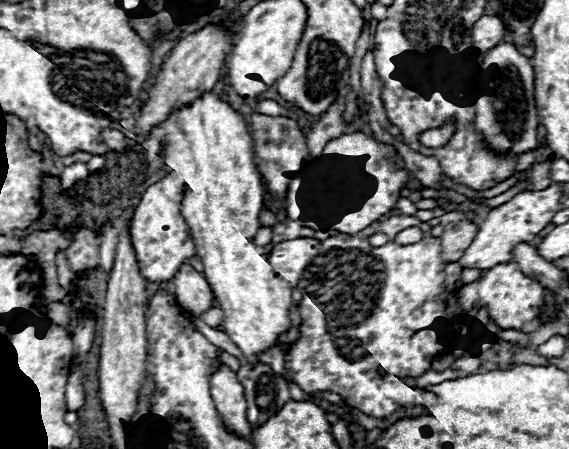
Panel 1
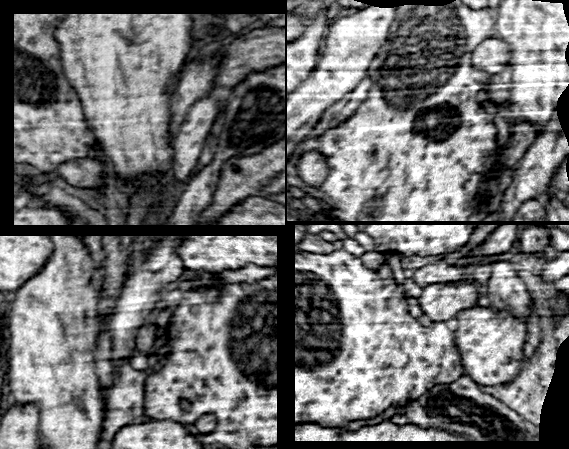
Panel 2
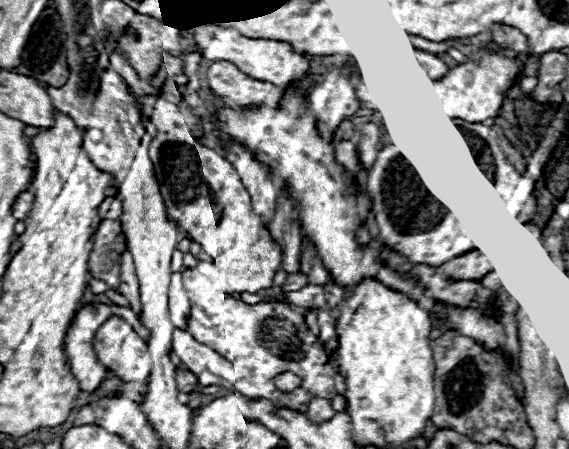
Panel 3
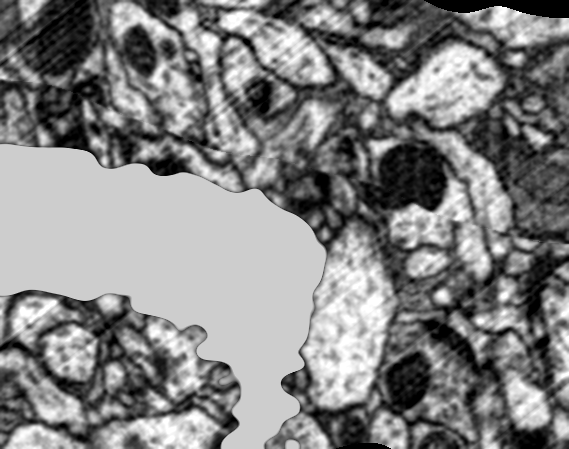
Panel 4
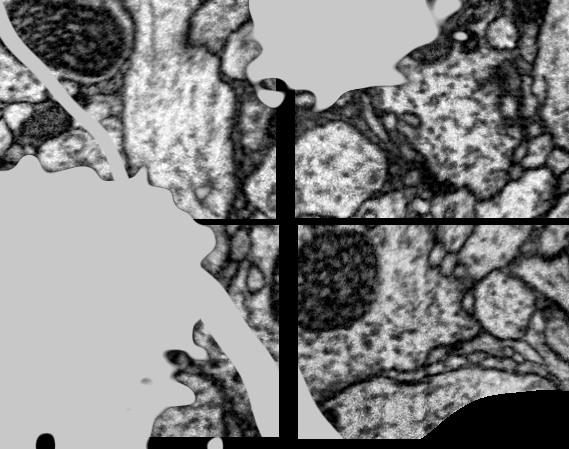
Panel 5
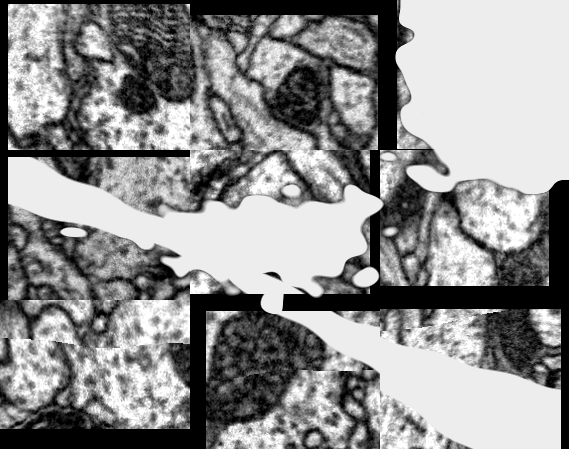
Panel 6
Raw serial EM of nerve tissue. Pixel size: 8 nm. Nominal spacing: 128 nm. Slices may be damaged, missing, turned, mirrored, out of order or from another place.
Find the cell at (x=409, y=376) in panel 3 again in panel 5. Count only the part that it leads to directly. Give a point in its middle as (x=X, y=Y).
(x=178, y=127)

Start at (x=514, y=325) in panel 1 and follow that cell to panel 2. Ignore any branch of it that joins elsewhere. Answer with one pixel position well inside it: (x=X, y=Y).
(x=490, y=346)

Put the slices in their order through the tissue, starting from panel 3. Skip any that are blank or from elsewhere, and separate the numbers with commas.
3, 4, 1, 5, 6, 2

